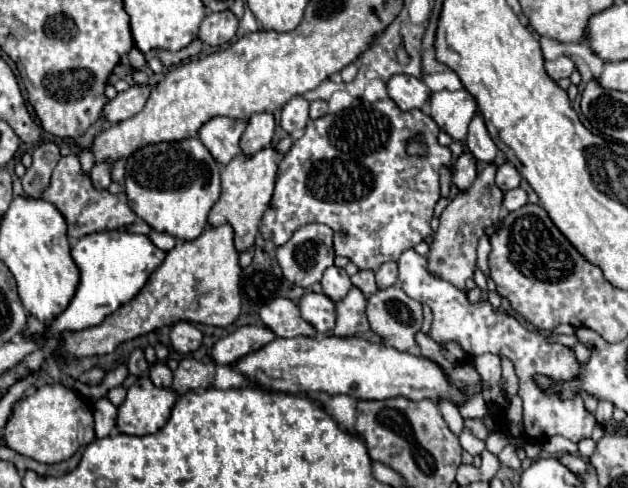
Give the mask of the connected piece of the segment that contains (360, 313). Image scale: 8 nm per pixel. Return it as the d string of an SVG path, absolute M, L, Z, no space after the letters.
M352 288L344 300L336 304L336 326L332 336L348 338L370 330L366 320L366 298L358 288Z

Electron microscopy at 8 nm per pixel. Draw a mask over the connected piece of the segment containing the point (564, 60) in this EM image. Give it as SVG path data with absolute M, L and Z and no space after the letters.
M560 56L558 60L552 60L552 62L546 62L546 72L548 76L556 82L560 78L568 78L574 70L574 62L568 58L568 56Z

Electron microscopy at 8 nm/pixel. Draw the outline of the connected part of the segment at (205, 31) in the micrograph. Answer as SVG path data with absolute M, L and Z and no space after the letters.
M230 10L212 12L202 20L198 38L208 46L226 46L236 36L236 28L238 20Z

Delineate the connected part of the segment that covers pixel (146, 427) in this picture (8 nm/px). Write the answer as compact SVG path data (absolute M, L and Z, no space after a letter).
M138 378L118 408L118 432L134 436L154 434L170 418L174 402L176 394L172 388L156 388L150 378Z

